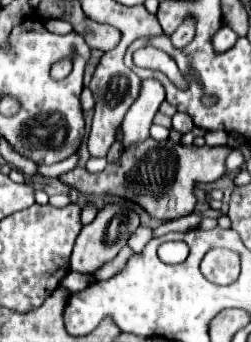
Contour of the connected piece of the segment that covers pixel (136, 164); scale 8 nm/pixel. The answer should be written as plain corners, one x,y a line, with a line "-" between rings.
153,138
137,144
131,150
125,150
121,156
119,166
107,166
103,172
89,174
85,168
75,168
59,180
71,188
81,190
85,196
105,196
111,194
119,200
131,200
143,206
151,216
159,220
175,220
187,214
175,212
189,212
195,206
195,186
197,184
211,184
223,176
225,158
229,156
229,146
183,146
171,140
157,142

